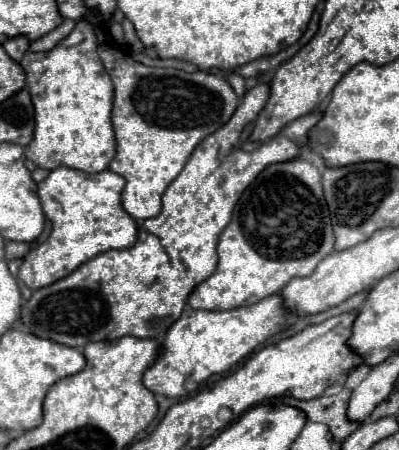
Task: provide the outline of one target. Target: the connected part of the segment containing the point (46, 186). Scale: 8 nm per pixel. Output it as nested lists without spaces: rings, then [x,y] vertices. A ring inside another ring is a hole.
[[[71,167],[53,169],[37,189],[43,213],[51,221],[53,229],[45,243],[31,249],[23,257],[17,277],[31,291],[35,291],[63,279],[95,255],[101,255],[109,249],[131,247],[137,239],[137,225],[121,207],[123,185],[125,179],[109,169],[101,173],[85,173]]]

